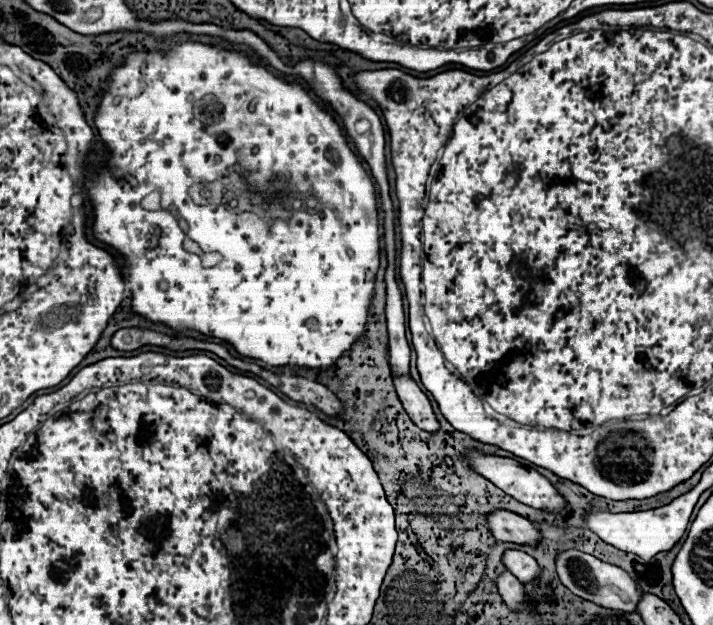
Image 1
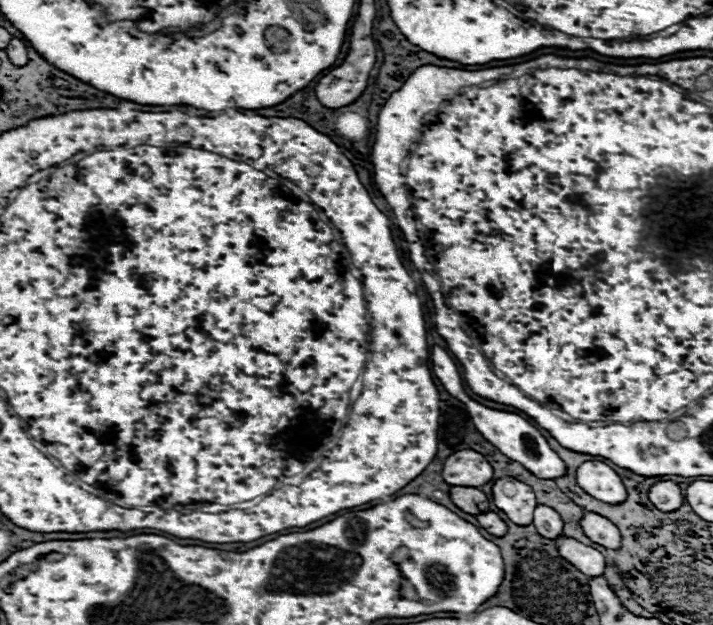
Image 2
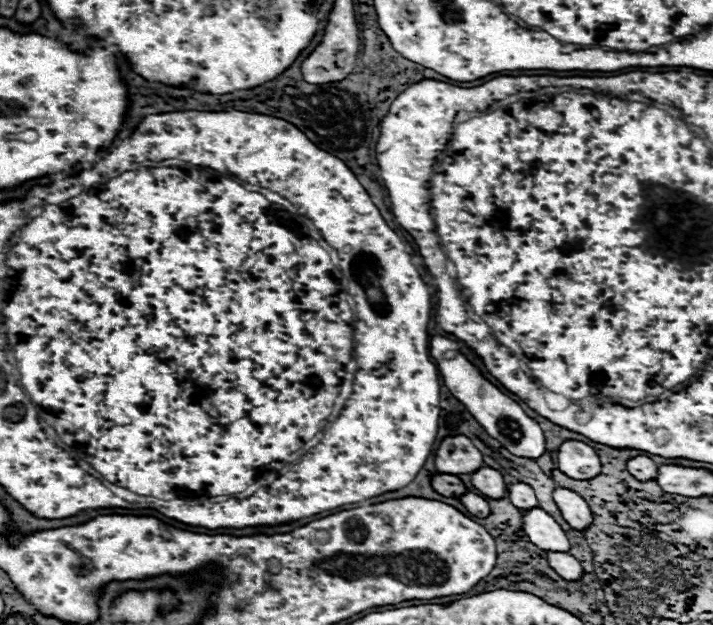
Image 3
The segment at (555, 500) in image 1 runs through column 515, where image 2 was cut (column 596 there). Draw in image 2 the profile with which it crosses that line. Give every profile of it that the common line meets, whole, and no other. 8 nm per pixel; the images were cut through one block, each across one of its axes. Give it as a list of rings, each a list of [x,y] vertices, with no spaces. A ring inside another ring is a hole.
[[[594,460],[580,464],[576,470],[576,482],[582,490],[602,502],[618,504],[626,500],[626,490],[620,476],[604,462]]]

